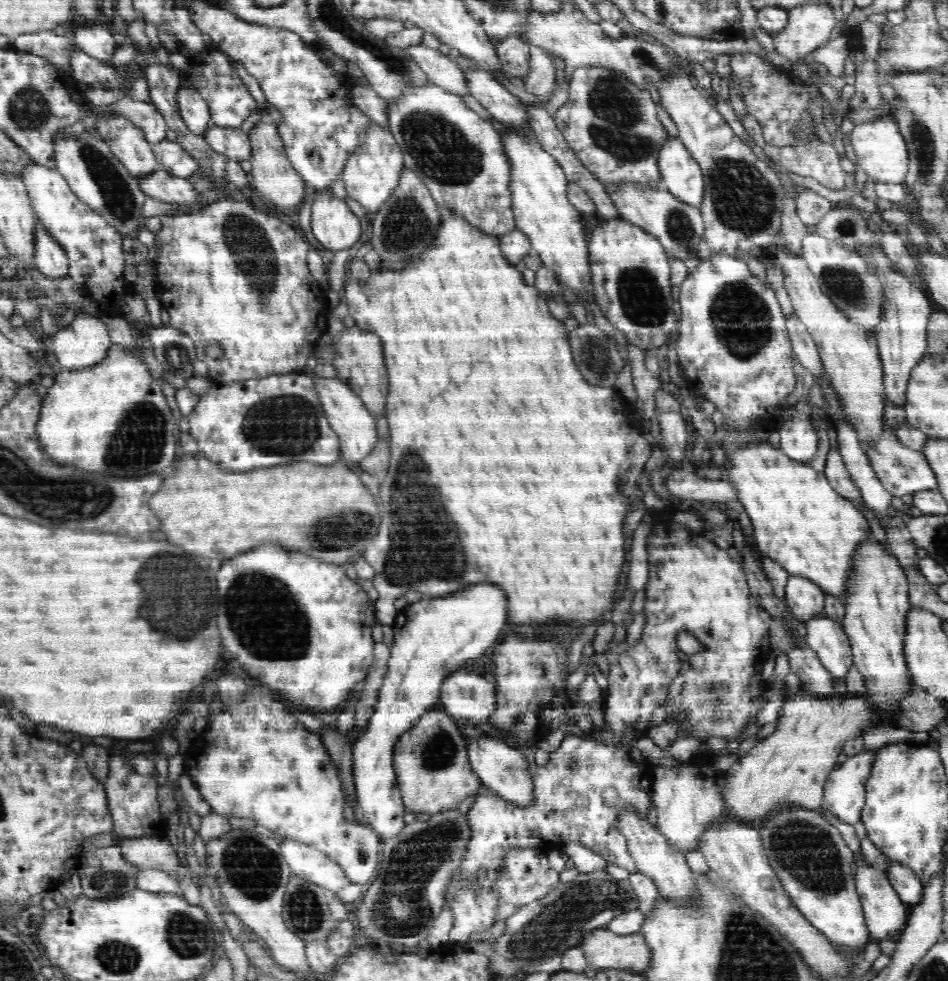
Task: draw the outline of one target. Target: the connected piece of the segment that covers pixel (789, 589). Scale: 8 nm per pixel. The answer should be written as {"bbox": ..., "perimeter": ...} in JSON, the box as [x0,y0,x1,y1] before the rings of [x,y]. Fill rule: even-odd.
{"bbox":[786,576,826,624],"perimeter":[[[790,576],[786,584],[786,602],[795,619],[802,624],[824,612],[826,594],[808,579]]]}

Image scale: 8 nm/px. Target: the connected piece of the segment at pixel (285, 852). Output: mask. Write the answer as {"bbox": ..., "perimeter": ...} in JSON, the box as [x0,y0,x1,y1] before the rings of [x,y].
{"bbox":[280,838,362,902],"perimeter":[[[285,838],[280,844],[280,851],[293,875],[316,882],[318,886],[327,889],[329,894],[334,894],[344,902],[354,902],[362,898],[362,886],[352,884],[344,876],[340,866],[315,846]]]}

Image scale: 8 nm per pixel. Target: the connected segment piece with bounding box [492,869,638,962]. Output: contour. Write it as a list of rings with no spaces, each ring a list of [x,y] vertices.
[[[605,870],[580,873],[572,882],[561,882],[554,887],[544,898],[533,900],[530,904],[521,906],[510,918],[506,919],[504,934],[493,942],[493,949],[515,962],[534,962],[554,958],[558,954],[564,954],[569,948],[579,946],[588,933],[606,926],[616,915],[628,910],[638,909],[638,895],[634,892],[629,880],[616,880]]]

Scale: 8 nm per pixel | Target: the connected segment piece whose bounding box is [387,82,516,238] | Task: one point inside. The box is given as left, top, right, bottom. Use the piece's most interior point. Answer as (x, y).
(459, 156)

